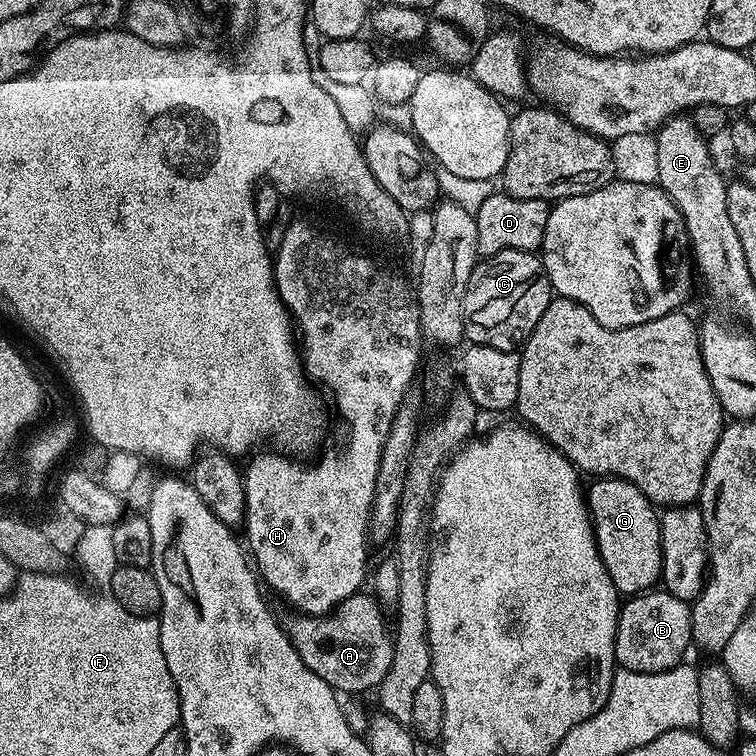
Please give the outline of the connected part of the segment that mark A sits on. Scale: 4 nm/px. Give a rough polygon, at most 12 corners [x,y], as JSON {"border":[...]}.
{"border":[[361,590],[293,615],[298,658],[337,693],[379,689],[393,633]]}

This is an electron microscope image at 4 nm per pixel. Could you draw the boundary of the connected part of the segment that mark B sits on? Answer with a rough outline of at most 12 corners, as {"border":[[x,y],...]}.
{"border":[[663,590],[620,605],[620,668],[661,672],[692,644],[689,601]]}

